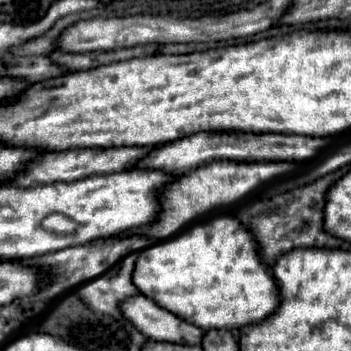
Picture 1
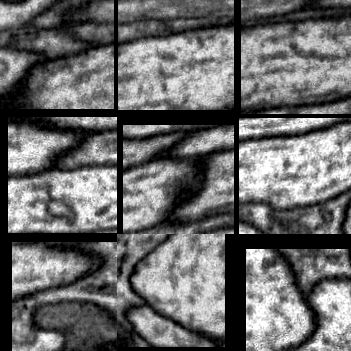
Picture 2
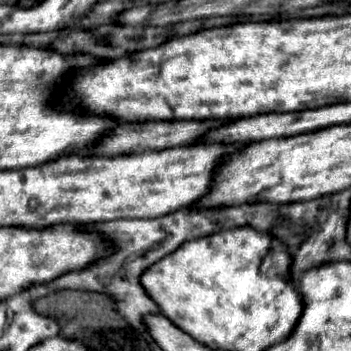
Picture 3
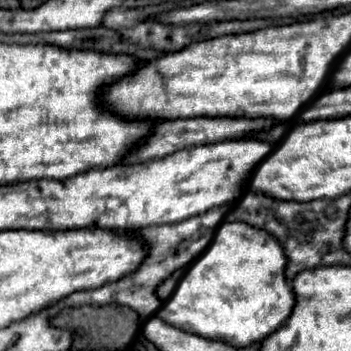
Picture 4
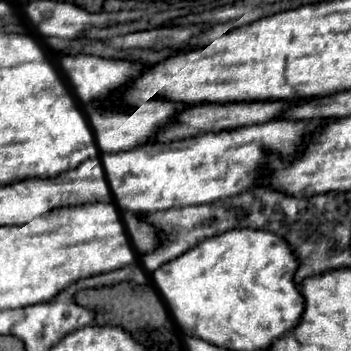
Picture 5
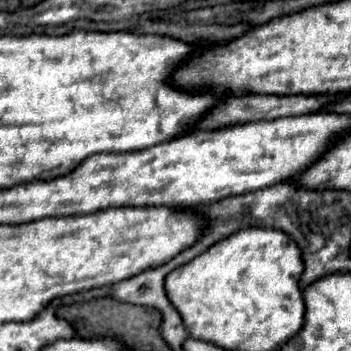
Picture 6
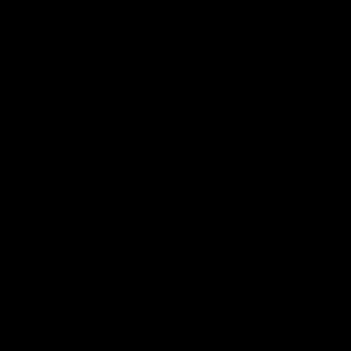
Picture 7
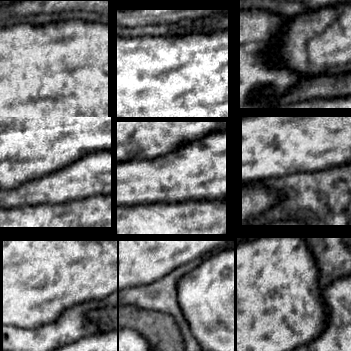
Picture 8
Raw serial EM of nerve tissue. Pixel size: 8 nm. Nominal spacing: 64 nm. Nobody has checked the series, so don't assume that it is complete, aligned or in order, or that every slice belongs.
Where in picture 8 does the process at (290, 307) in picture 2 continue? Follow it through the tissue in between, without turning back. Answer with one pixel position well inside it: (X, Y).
(258, 300)

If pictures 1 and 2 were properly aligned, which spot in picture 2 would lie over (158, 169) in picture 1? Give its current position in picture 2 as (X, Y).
(152, 167)

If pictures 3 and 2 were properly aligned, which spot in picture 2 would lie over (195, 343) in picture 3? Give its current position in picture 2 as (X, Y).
(181, 330)

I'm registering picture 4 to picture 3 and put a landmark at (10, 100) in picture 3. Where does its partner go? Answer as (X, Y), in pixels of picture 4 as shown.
(26, 110)

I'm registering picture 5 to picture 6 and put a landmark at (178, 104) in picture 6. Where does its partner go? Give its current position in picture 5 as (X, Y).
(176, 105)

